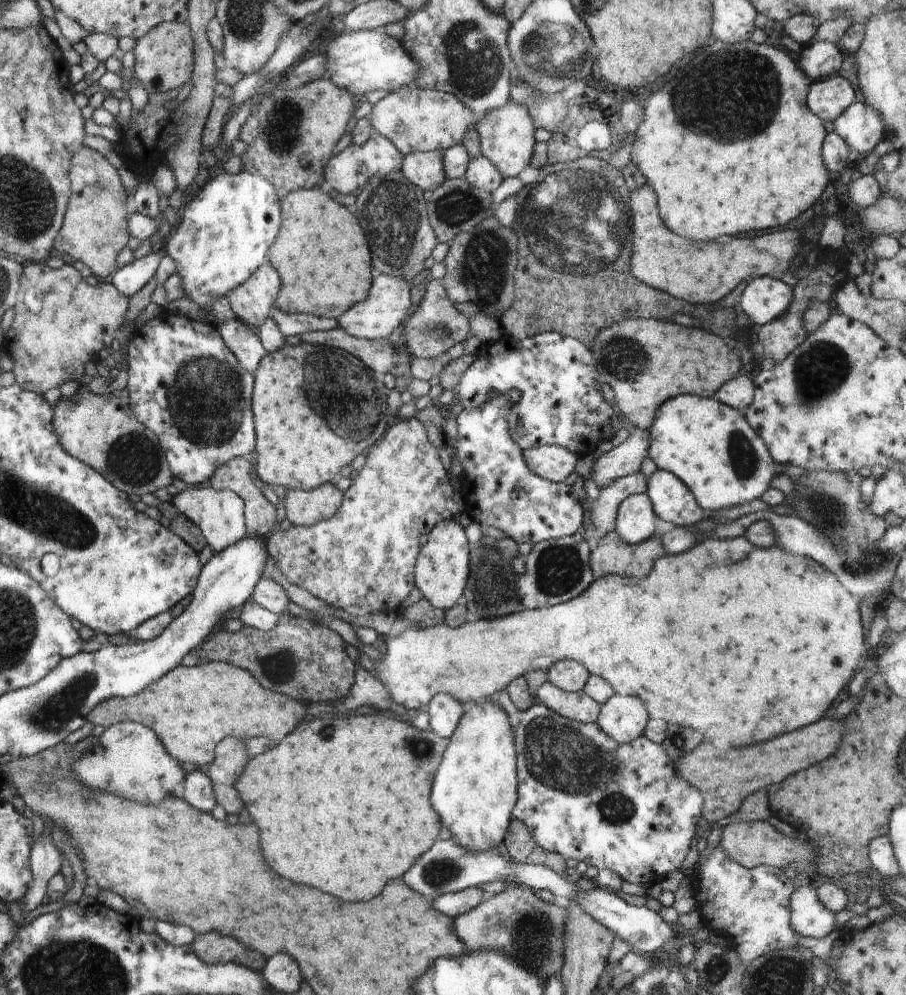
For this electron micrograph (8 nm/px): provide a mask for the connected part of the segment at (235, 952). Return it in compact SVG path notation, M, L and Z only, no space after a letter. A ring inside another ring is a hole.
M215 932L198 934L196 940L193 940L190 945L205 963L213 965L235 962L260 972L264 969L264 962L266 962L264 956L258 952L248 950L244 944L236 942L233 938L224 938Z

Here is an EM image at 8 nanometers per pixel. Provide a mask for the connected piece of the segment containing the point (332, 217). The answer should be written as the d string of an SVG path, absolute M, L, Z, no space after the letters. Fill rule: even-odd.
M304 187L282 198L284 228L268 249L266 258L280 274L284 274L284 290L280 290L275 298L274 308L287 313L306 312L337 319L370 293L372 242L366 242L368 230L362 232L360 226L364 222L360 222L360 214L354 216L328 194L333 198L328 189ZM310 246L314 248L310 250Z

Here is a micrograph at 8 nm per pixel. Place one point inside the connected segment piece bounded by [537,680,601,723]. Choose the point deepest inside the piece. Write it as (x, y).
(579, 706)

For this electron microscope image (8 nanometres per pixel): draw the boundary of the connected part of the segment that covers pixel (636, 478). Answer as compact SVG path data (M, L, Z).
M640 470L624 478L615 480L611 485L602 487L599 496L589 500L588 511L592 522L582 536L600 540L615 528L615 515L620 503L631 494L647 491L647 476Z

